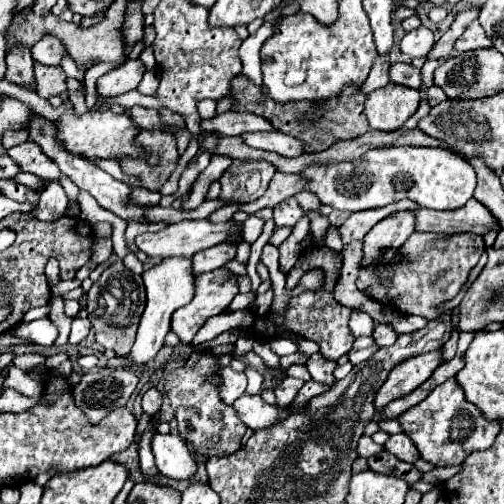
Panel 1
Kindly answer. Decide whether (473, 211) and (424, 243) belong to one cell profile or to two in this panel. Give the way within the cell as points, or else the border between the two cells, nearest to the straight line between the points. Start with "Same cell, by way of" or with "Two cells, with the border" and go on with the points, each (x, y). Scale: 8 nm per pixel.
Two cells, with the border (415, 231), (429, 232), (435, 233), (435, 235), (446, 236), (468, 232), (482, 235)

